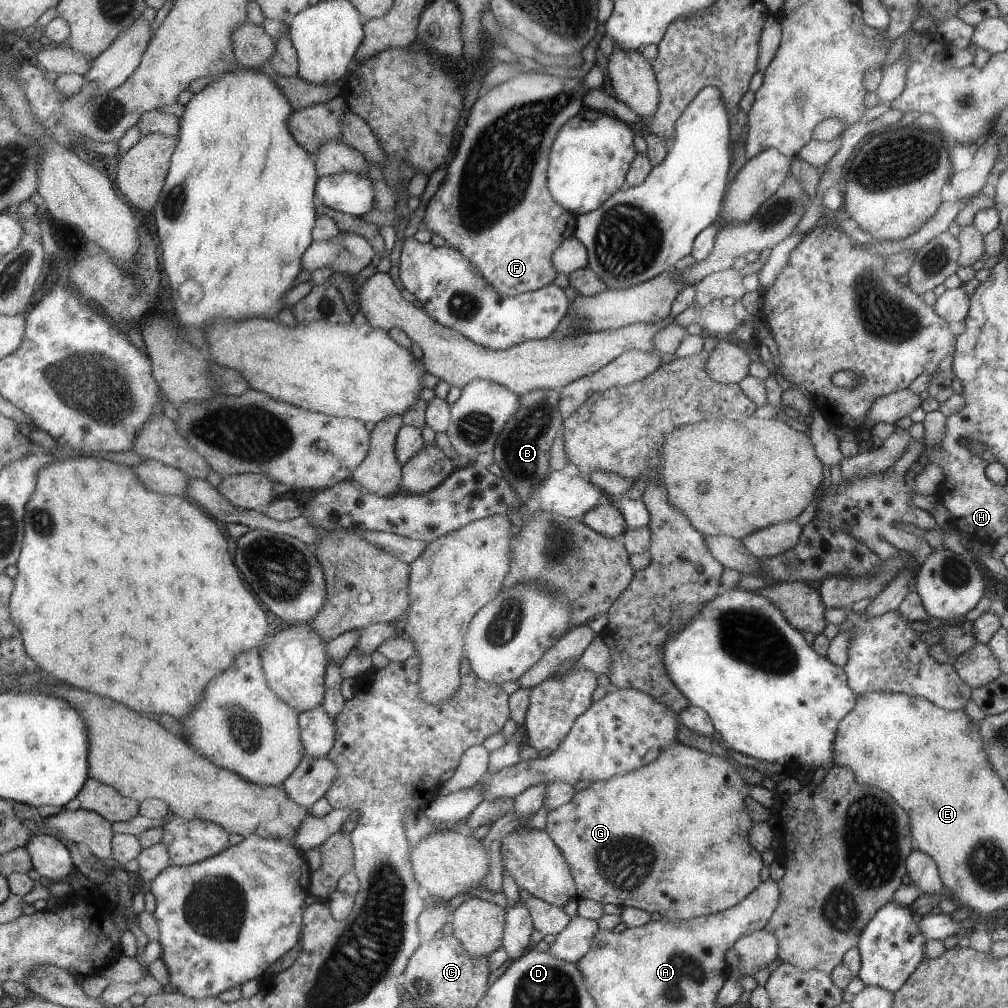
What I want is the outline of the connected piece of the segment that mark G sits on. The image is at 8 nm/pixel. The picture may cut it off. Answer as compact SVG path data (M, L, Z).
M681 743L675 744L675 746L669 746L667 750L663 750L653 762L649 762L641 768L611 777L609 780L592 782L586 789L574 793L574 797L567 804L548 812L545 832L553 839L555 846L562 851L563 858L566 859L570 873L573 875L578 897L595 900L602 905L615 904L621 909L633 907L650 914L657 912L667 920L685 920L727 910L755 890L761 882L759 880L760 852L755 852L747 838L747 832L749 832L753 820L749 818L749 812L745 810L745 804L743 804L743 800L745 800L744 781L737 776L737 772L733 770L733 766L729 762L731 762L729 758L725 762L721 756L709 756L708 753L699 752L695 747L688 747Z

